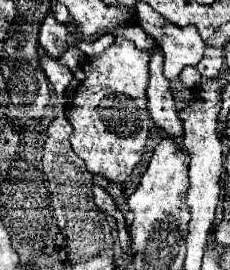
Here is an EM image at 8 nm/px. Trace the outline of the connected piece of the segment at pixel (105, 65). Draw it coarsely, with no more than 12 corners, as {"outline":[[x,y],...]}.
{"outline":[[115,44],[67,98],[71,148],[125,182],[149,136],[149,52]]}

